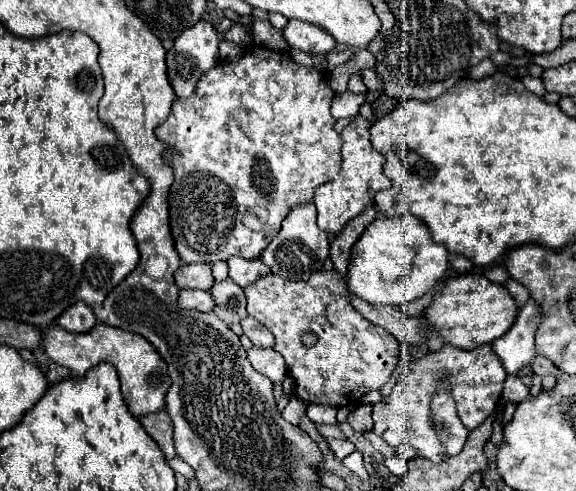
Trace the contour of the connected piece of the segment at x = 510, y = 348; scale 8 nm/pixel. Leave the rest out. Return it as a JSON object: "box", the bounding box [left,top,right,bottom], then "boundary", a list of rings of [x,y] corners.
{"box":[492,298,542,374],"boundary":[[[530,298],[524,304],[524,308],[520,308],[516,324],[504,336],[500,336],[500,340],[492,344],[494,352],[500,356],[508,374],[516,374],[536,356],[534,336],[536,328],[540,326],[540,320],[542,320],[540,306]]]}

